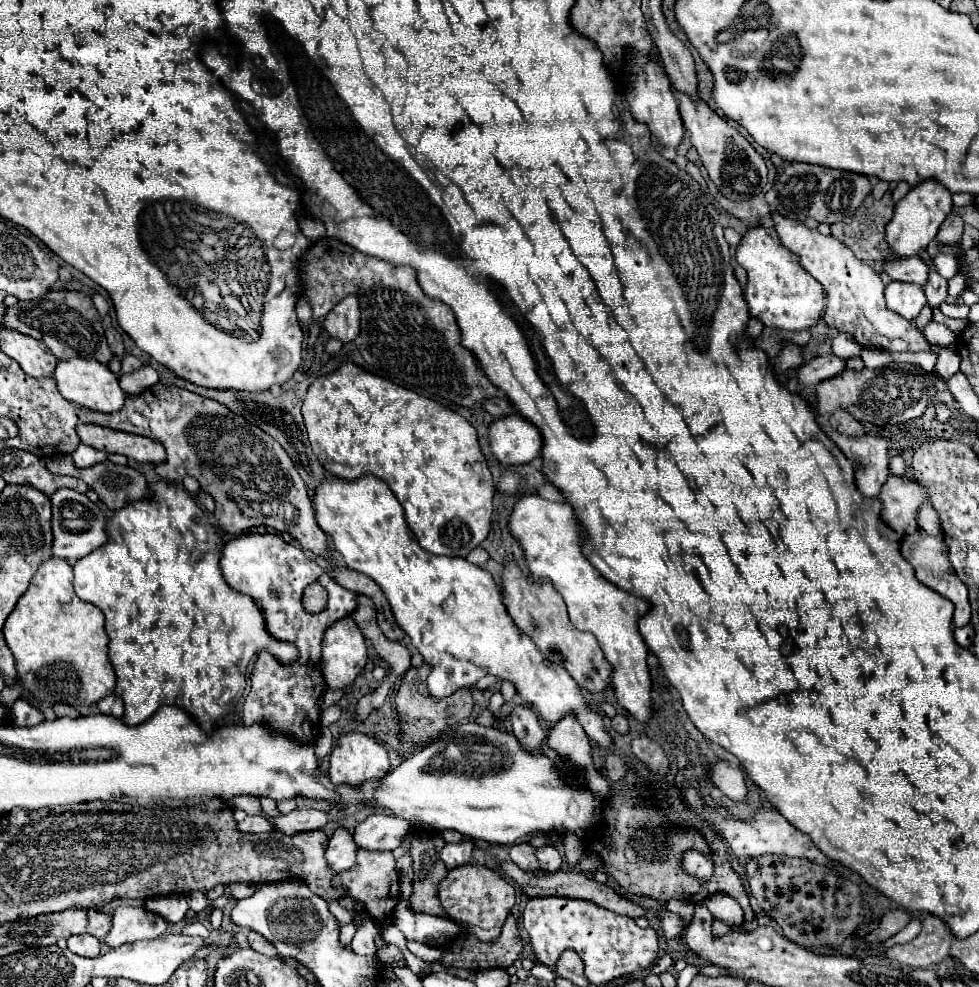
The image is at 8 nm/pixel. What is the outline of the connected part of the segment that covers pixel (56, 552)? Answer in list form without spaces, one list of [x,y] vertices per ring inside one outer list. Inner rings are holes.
[[[58,489],[50,497],[50,501],[52,501],[52,533],[54,533],[52,555],[54,557],[76,561],[96,551],[100,545],[104,545],[104,541],[108,541],[106,513],[96,503],[92,503],[84,493],[78,493],[74,489]]]

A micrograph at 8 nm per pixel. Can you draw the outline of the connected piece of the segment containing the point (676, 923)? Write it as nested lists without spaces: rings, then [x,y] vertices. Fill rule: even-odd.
[[[664,909],[664,935],[666,937],[676,937],[678,933],[682,933],[682,929],[684,929],[682,919]]]

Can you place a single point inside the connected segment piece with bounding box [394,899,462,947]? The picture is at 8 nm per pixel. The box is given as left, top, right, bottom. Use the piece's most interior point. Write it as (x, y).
(432, 931)

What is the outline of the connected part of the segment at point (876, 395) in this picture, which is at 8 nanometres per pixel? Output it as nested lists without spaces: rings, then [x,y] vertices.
[[[892,363],[892,367],[864,367],[862,371],[844,369],[836,377],[816,385],[816,391],[820,415],[830,415],[834,409],[844,407],[862,423],[874,423],[880,427],[886,423],[896,425],[914,417],[922,417],[936,397],[936,383],[934,373],[926,373],[904,363]]]

